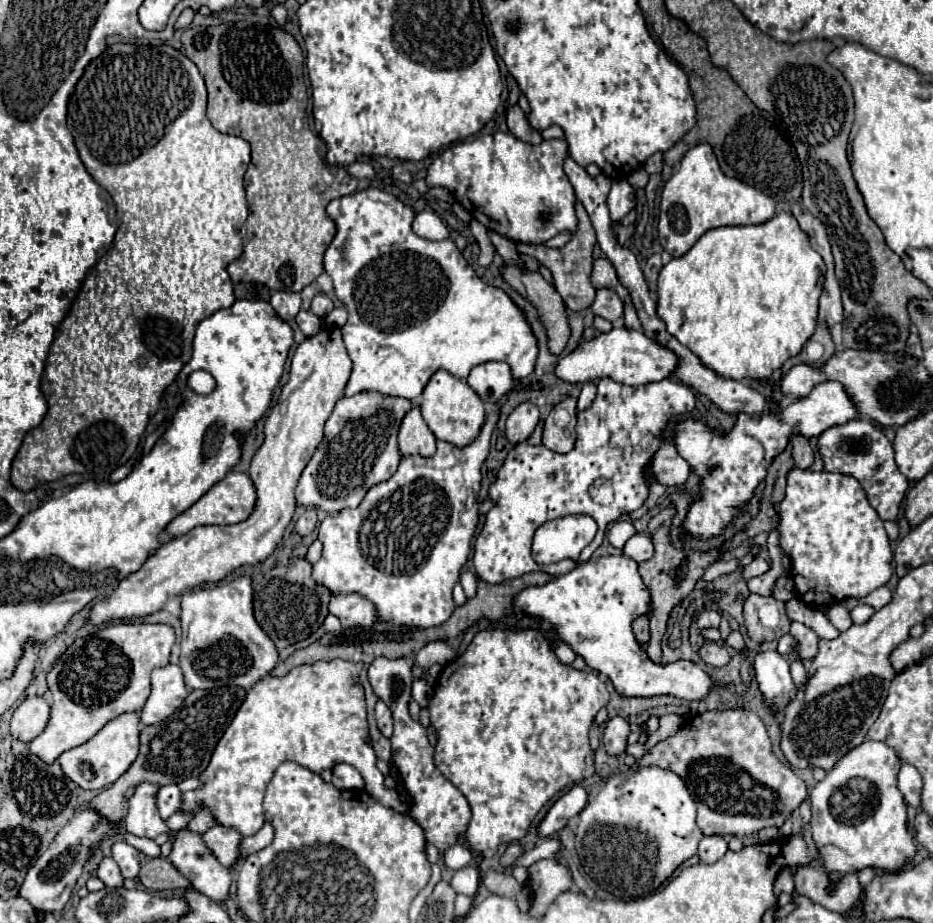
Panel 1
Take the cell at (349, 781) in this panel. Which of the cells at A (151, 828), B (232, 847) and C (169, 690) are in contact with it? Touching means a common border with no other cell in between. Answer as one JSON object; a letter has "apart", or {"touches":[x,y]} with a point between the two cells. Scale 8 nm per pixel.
{"A":"apart","B":"apart","C":"apart"}

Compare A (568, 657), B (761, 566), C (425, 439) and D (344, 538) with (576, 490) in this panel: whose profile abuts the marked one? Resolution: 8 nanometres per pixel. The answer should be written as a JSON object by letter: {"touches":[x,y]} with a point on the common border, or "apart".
{"A":"apart","B":"apart","C":"apart","D":{"touches":[471,553]}}

